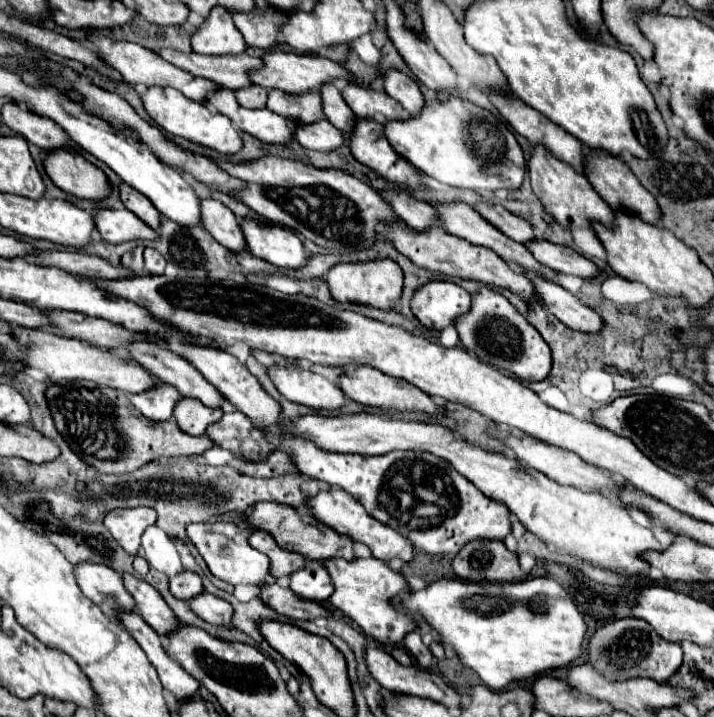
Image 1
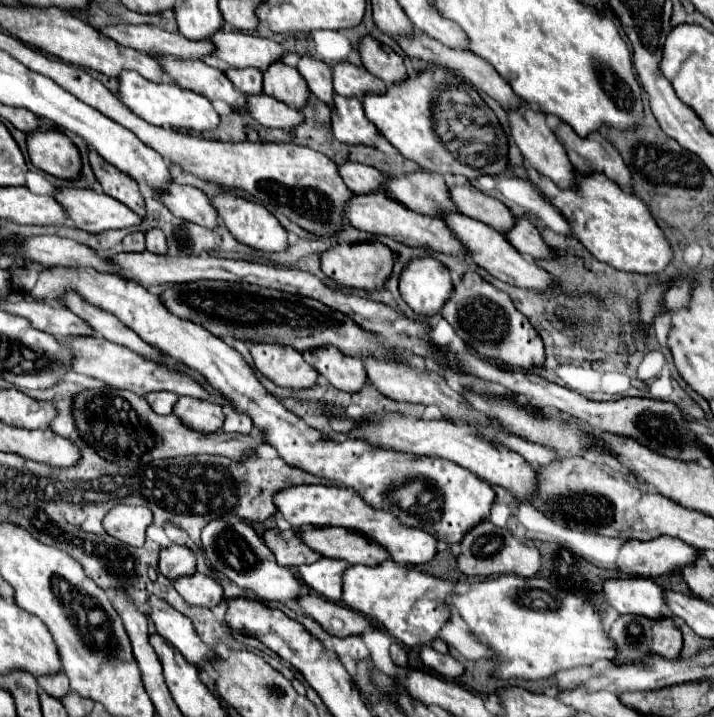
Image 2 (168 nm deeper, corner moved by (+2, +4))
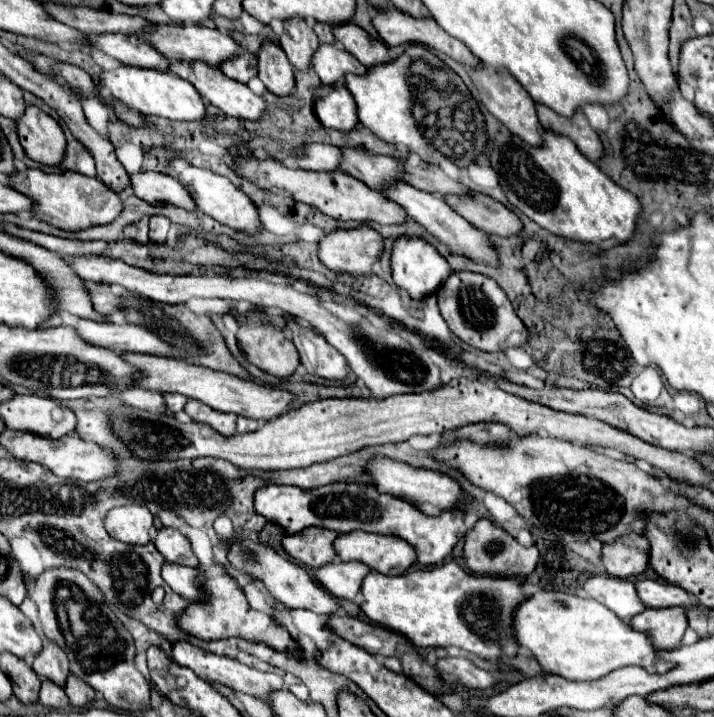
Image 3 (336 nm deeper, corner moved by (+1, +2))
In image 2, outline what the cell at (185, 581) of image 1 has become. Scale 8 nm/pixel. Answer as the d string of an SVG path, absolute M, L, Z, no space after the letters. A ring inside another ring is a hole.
M171 544L169 548L161 548L159 552L159 572L169 580L193 574L195 564L195 554L187 546Z

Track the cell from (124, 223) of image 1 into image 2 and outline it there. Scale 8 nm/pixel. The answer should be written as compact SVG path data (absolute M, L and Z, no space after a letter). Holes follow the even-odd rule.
M57 188L55 200L63 206L75 228L97 234L109 228L137 226L141 218L115 198L91 188Z

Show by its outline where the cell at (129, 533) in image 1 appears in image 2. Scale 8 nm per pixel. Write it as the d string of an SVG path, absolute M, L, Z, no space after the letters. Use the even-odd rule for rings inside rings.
M115 506L103 518L107 534L129 546L143 546L145 528L151 524L153 514L145 506Z

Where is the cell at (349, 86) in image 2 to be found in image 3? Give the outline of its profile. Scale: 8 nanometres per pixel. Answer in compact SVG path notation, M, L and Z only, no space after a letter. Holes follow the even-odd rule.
M324 44L316 50L314 58L312 58L312 68L314 72L320 76L322 84L344 84L346 74L358 74L364 76L368 74L368 68L362 66L352 54L348 54L346 50L338 50L336 46Z

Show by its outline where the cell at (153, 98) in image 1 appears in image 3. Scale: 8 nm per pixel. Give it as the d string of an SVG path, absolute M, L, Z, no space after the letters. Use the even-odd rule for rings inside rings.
M120 66L116 70L108 70L100 74L100 86L108 90L116 100L128 104L130 108L140 110L146 116L160 116L168 120L204 120L206 116L206 104L196 92L188 80L172 74L172 72L158 72L158 70L144 70L144 68L132 68L132 66Z

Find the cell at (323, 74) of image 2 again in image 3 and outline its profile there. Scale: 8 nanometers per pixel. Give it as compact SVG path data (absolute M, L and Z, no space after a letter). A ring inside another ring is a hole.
M292 18L284 22L284 34L280 36L280 44L296 70L304 72L312 68L312 56L318 48L318 38L302 18Z

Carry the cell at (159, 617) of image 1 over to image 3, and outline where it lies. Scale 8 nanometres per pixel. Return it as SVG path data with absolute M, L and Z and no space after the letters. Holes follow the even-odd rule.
M176 640L176 644L172 646L172 658L176 664L184 666L184 668L190 668L198 678L206 680L206 682L218 682L218 684L224 684L228 688L234 688L234 690L240 690L244 694L250 694L254 698L260 698L260 700L266 700L270 692L278 690L278 688L284 688L284 680L276 674L266 674L266 672L260 672L260 670L254 670L254 668L248 668L244 666L242 662L238 660L232 660L228 656L218 656L218 654L212 654L204 648L198 648L198 646L192 646L188 640Z

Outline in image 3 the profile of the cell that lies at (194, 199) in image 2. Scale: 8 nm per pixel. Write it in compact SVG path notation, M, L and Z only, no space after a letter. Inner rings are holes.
M140 172L130 176L132 190L148 204L172 204L188 212L196 210L196 202L188 196L188 190L172 176L158 172Z

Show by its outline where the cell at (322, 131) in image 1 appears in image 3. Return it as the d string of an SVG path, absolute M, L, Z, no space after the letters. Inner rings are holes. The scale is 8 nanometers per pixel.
M196 60L196 62L174 62L170 66L170 70L178 76L182 76L184 80L188 80L192 86L196 86L196 90L202 94L202 98L210 104L214 104L216 108L220 108L224 114L234 116L234 118L242 118L242 120L258 120L260 116L264 116L266 112L266 100L264 96L254 94L246 84L236 82L228 76L224 76L220 70L210 68L208 64Z

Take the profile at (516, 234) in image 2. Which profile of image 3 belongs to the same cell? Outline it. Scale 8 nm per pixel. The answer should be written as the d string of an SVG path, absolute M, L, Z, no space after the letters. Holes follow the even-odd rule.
M472 192L470 196L446 196L446 202L470 224L488 232L490 236L508 238L520 234L520 218L486 194Z

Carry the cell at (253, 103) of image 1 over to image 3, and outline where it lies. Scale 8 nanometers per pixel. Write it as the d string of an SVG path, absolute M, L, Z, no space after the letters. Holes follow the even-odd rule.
M242 52L234 60L226 60L220 70L232 80L248 84L248 80L256 76L256 56L250 52Z

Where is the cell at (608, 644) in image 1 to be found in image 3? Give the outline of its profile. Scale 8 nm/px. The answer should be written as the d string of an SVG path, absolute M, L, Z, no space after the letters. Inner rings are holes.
M646 608L642 614L640 614L640 620L642 624L638 624L638 616L636 616L636 626L642 626L642 628L636 628L636 630L642 630L642 632L648 632L648 636L652 636L652 644L656 644L658 650L676 650L682 646L682 636L684 636L684 630L688 628L688 622L686 622L686 612L682 608L664 608L658 612L656 616L656 610L652 612L652 628L648 626L648 610Z

